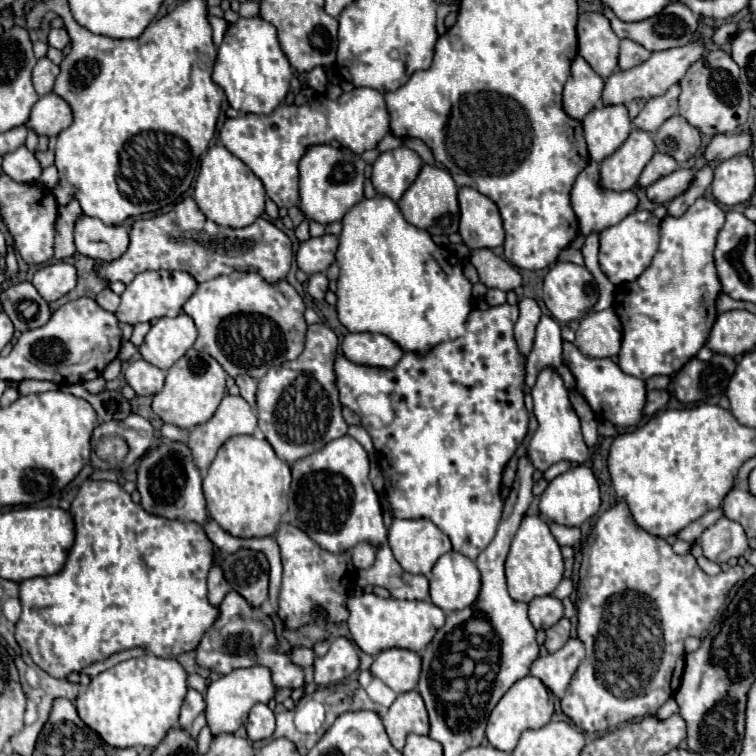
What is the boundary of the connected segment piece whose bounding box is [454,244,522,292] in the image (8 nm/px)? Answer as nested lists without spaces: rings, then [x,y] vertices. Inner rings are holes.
[[[464,244],[454,246],[456,254],[460,258],[464,256],[472,256],[470,262],[474,264],[474,268],[480,274],[480,282],[488,288],[500,288],[504,292],[508,290],[516,290],[520,286],[520,274],[518,270],[508,264],[506,260],[502,260],[500,256],[496,256],[492,250],[488,248],[480,248],[480,250],[470,250]]]

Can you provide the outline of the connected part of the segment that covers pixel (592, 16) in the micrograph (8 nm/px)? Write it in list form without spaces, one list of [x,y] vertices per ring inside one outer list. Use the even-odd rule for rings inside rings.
[[[598,12],[578,16],[578,54],[592,66],[596,74],[608,78],[618,68],[618,44],[610,20]]]

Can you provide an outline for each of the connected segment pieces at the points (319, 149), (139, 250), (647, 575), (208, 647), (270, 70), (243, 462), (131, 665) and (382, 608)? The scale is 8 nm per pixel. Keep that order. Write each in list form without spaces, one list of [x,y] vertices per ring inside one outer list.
[[[320,144],[308,148],[308,152],[302,156],[300,164],[300,210],[308,220],[320,222],[320,224],[330,224],[330,222],[340,222],[348,208],[356,204],[356,200],[362,200],[364,196],[364,168],[366,162],[362,156],[330,146],[330,144]]]
[[[184,198],[168,214],[138,220],[130,230],[128,252],[118,260],[102,264],[98,272],[108,282],[120,280],[124,284],[130,284],[136,274],[160,268],[188,272],[198,282],[230,274],[232,270],[254,270],[268,282],[278,282],[286,278],[290,264],[292,240],[272,222],[258,218],[254,224],[246,228],[224,228],[214,222],[208,222],[208,218],[200,212],[196,202],[192,198]]]
[[[622,500],[600,514],[590,536],[578,550],[582,562],[576,588],[576,632],[586,648],[586,658],[562,698],[562,710],[584,732],[608,732],[630,720],[656,714],[656,710],[674,696],[684,670],[684,640],[688,636],[702,638],[730,588],[742,578],[742,568],[734,566],[716,576],[708,576],[700,570],[692,554],[678,556],[664,538],[644,532]]]
[[[230,590],[220,604],[220,618],[210,628],[210,634],[204,636],[196,648],[196,662],[202,668],[208,668],[220,676],[250,666],[264,666],[272,674],[272,682],[278,688],[302,688],[304,686],[304,670],[290,662],[290,658],[278,652],[278,638],[274,620],[262,612],[262,608],[254,608],[242,598],[238,592]]]
[[[260,16],[238,18],[238,22],[228,24],[224,40],[218,48],[212,80],[224,88],[226,98],[234,110],[244,114],[272,112],[288,94],[292,80],[292,66],[280,48],[276,28]]]
[[[234,436],[228,442],[224,442],[202,482],[208,514],[220,524],[222,530],[238,538],[272,536],[276,532],[276,526],[280,524],[282,514],[288,510],[288,488],[290,488],[290,466],[276,456],[268,440],[256,436]]]
[[[144,654],[138,658],[124,660],[116,664],[110,670],[100,672],[92,678],[90,686],[78,694],[76,708],[80,718],[100,734],[100,738],[114,746],[114,748],[130,748],[130,746],[144,746],[144,748],[156,748],[170,728],[178,724],[180,706],[186,696],[186,672],[174,658],[160,658],[154,654]]]
[[[362,594],[348,596],[344,606],[348,610],[346,624],[350,628],[352,640],[358,644],[362,652],[372,656],[388,648],[408,648],[414,652],[422,652],[446,620],[446,614],[430,600],[386,600],[376,594]]]

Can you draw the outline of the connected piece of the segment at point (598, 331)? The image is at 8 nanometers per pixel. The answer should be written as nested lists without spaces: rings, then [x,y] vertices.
[[[612,308],[602,312],[590,312],[582,318],[574,344],[592,358],[610,358],[620,350],[622,324]]]

